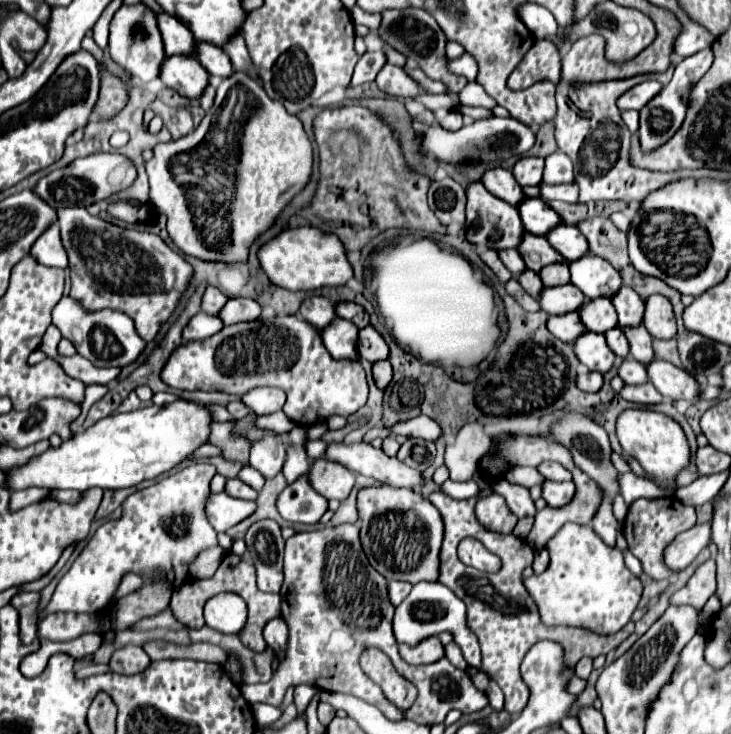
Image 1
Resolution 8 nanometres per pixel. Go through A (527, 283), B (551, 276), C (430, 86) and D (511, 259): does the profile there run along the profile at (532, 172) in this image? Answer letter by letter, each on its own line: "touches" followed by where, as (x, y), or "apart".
A: apart
B: apart
C: apart
D: apart

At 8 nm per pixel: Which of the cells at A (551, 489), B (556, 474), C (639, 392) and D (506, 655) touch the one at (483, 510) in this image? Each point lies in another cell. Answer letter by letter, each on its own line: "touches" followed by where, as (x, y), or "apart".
A: apart
B: apart
C: apart
D: touches (483, 525)

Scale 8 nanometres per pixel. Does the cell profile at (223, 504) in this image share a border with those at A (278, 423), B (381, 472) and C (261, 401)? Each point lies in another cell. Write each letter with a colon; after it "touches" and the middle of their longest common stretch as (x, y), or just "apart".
A: apart
B: apart
C: apart

